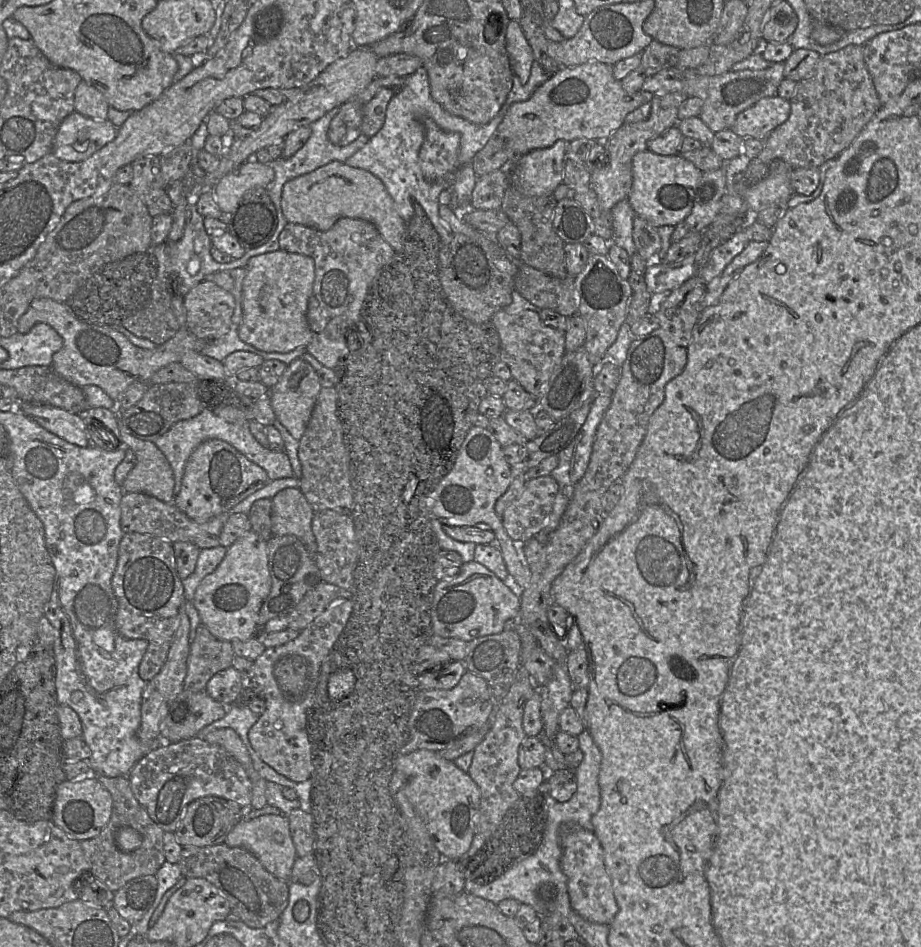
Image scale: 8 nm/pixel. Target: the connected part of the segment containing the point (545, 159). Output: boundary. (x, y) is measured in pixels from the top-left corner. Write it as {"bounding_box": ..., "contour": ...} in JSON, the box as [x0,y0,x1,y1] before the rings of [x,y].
{"bounding_box":[509,140,568,196],"contour":[[[558,140],[550,147],[536,149],[519,157],[509,171],[510,184],[528,196],[553,194],[558,185],[563,183],[564,163],[566,161],[568,143],[564,140]]]}

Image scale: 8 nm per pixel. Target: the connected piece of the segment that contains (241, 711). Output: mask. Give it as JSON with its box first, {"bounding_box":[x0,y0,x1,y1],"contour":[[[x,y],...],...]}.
{"bounding_box":[195,703,259,746],"contour":[[[234,703],[227,708],[223,718],[202,728],[195,737],[205,737],[214,729],[226,727],[235,730],[245,745],[252,746],[248,738],[248,731],[258,720],[259,715],[252,712],[247,705]]]}

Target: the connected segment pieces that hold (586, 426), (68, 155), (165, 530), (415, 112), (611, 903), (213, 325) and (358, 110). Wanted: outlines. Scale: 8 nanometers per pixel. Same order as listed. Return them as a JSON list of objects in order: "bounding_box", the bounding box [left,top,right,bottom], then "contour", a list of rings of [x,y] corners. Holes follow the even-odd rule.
[{"bounding_box":[535,395,612,542],"contour":[[[595,395],[590,412],[587,416],[586,421],[580,428],[577,435],[572,439],[570,444],[563,449],[558,454],[559,464],[558,466],[551,472],[551,476],[558,483],[558,492],[555,498],[555,502],[553,505],[553,509],[551,511],[550,516],[548,517],[546,523],[544,524],[540,533],[538,533],[535,538],[540,542],[545,542],[549,538],[549,536],[553,533],[553,531],[558,527],[562,516],[574,494],[574,490],[578,482],[586,473],[587,467],[590,462],[593,444],[596,438],[596,433],[598,427],[606,413],[609,405],[611,404],[612,396],[604,396],[604,395]]]},{"bounding_box":[52,111,117,161],"contour":[[[74,111],[59,125],[52,154],[63,161],[83,161],[113,141],[117,132],[107,119],[96,121]]]},{"bounding_box":[120,493,229,548],"contour":[[[123,493],[120,502],[120,525],[125,533],[141,533],[165,539],[170,543],[190,542],[198,548],[220,545],[220,535],[229,512],[222,513],[205,522],[196,522],[184,514],[173,502],[163,502],[145,493]]]},{"bounding_box":[345,60,549,244],"contour":[[[534,60],[527,83],[521,84],[519,78],[514,75],[512,89],[498,114],[488,123],[478,125],[445,111],[432,98],[428,73],[424,67],[420,67],[411,75],[405,77],[403,88],[389,101],[385,121],[379,132],[371,137],[345,163],[351,167],[367,170],[378,177],[385,185],[397,212],[405,222],[412,218],[414,203],[418,203],[439,234],[441,244],[449,243],[454,233],[439,216],[440,193],[444,189],[452,188],[454,196],[451,199],[450,206],[459,213],[463,212],[462,210],[466,206],[470,208],[471,194],[478,178],[471,165],[474,156],[496,134],[497,127],[503,120],[509,107],[515,102],[527,101],[549,77],[540,64]],[[425,120],[432,120],[439,128],[445,131],[457,132],[460,135],[459,168],[451,177],[437,181],[428,181],[422,173],[419,163],[419,151],[425,136]]]},{"bounding_box":[559,822,618,925],"contour":[[[573,822],[559,827],[562,847],[560,866],[567,877],[570,905],[580,916],[598,924],[609,925],[618,912],[612,882],[604,863],[604,853],[599,839],[593,831],[584,829]]]},{"bounding_box":[184,280,235,340],"contour":[[[204,280],[184,297],[186,327],[202,340],[221,338],[230,330],[235,310],[233,294],[212,281]]]},{"bounding_box":[329,97,362,146],"contour":[[[356,97],[343,103],[330,123],[329,140],[337,146],[353,142],[361,134],[362,116],[362,104]]]}]

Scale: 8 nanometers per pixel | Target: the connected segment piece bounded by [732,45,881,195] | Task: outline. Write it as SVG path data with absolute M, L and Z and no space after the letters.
M848 45L838 51L821 55L812 74L797 82L795 93L789 100L791 111L788 119L776 127L764 140L761 152L751 160L740 161L733 170L734 191L743 195L745 191L763 179L773 160L781 159L793 169L819 167L836 158L859 135L866 124L875 116L881 102L864 60L864 46Z

